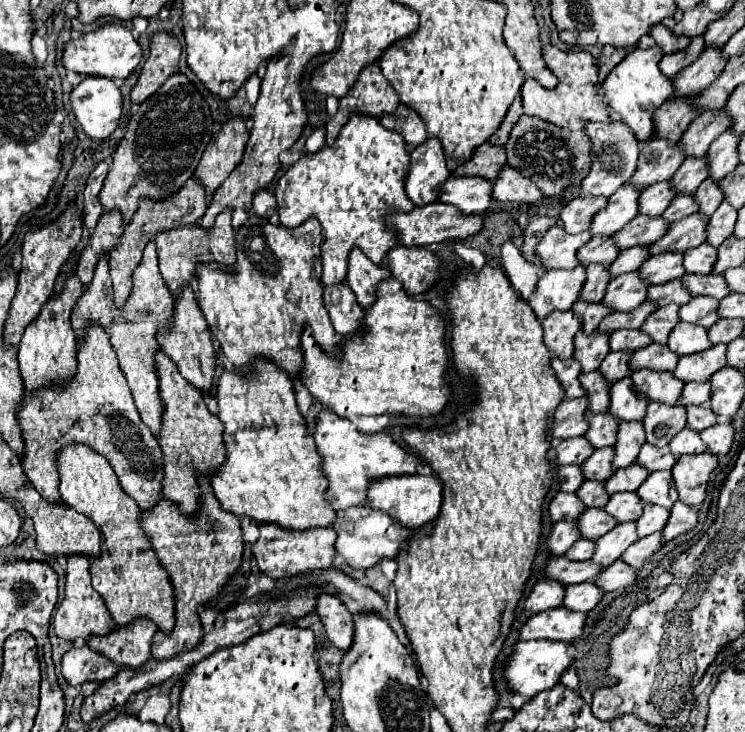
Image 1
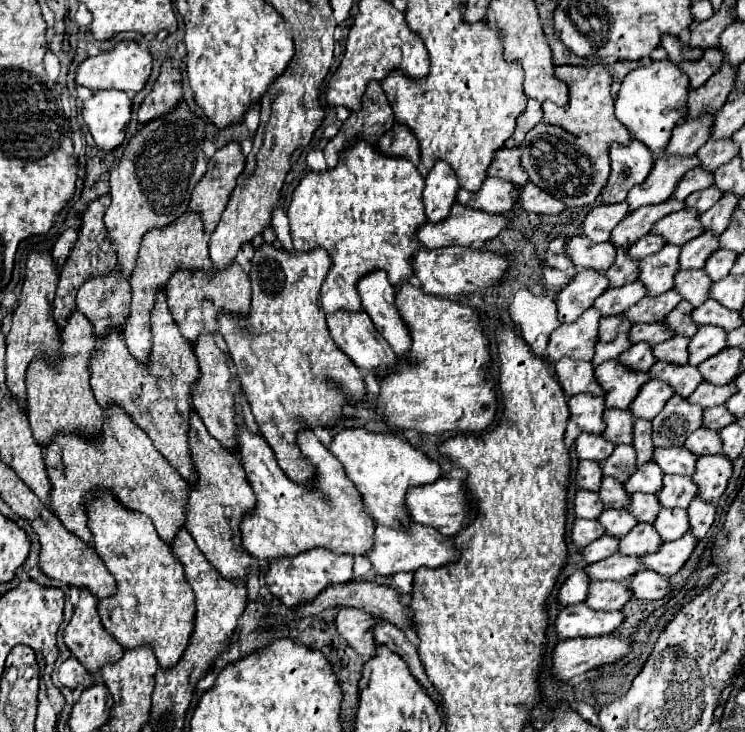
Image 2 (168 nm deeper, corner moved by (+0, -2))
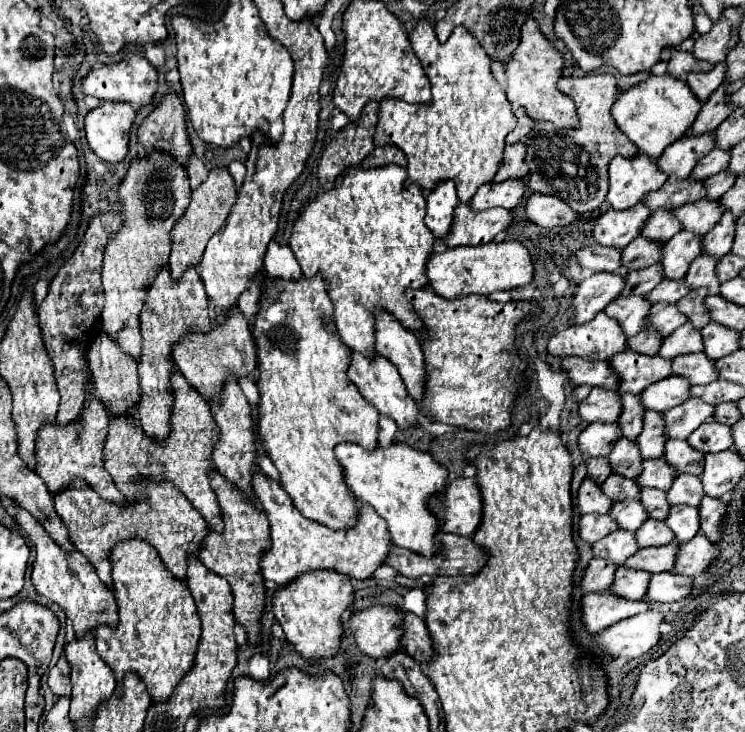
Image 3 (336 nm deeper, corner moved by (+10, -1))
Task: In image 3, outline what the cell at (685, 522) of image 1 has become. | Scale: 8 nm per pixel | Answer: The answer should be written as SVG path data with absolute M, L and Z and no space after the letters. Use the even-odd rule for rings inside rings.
M703 497L701 499L701 505L699 505L699 521L701 521L701 533L711 539L713 543L717 543L721 539L721 533L719 533L719 523L725 515L725 509L727 505L719 499L713 499L713 497Z

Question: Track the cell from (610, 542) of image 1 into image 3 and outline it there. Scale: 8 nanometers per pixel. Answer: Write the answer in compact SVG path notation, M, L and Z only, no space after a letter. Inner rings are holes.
M647 519L635 531L635 539L637 539L639 547L663 547L663 545L669 545L673 541L673 533L669 529L665 529L663 521Z

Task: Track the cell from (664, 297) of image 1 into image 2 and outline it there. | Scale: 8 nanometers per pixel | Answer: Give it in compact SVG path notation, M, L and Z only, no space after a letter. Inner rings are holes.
M679 270L675 276L675 290L695 308L709 298L711 284L713 284L711 278L703 270L687 270L687 272Z

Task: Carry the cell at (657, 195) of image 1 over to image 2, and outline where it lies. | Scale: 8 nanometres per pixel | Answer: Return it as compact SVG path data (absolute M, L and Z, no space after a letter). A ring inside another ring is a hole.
M695 168L681 178L681 182L679 182L679 186L671 198L685 200L689 194L703 190L703 188L709 188L711 184L713 184L713 172L707 172L703 168Z

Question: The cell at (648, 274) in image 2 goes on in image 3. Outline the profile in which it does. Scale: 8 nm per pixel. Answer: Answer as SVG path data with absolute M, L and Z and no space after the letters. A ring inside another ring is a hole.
M679 231L661 245L661 273L665 279L679 281L685 275L685 269L689 269L689 263L697 257L697 251L701 251L701 237L689 235L689 231Z

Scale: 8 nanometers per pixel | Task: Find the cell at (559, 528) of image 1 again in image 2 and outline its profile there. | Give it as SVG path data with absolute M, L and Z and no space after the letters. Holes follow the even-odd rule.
M577 518L573 524L573 542L577 548L585 548L587 544L591 544L593 540L597 540L599 536L603 536L603 528L599 524L599 520L583 520Z

